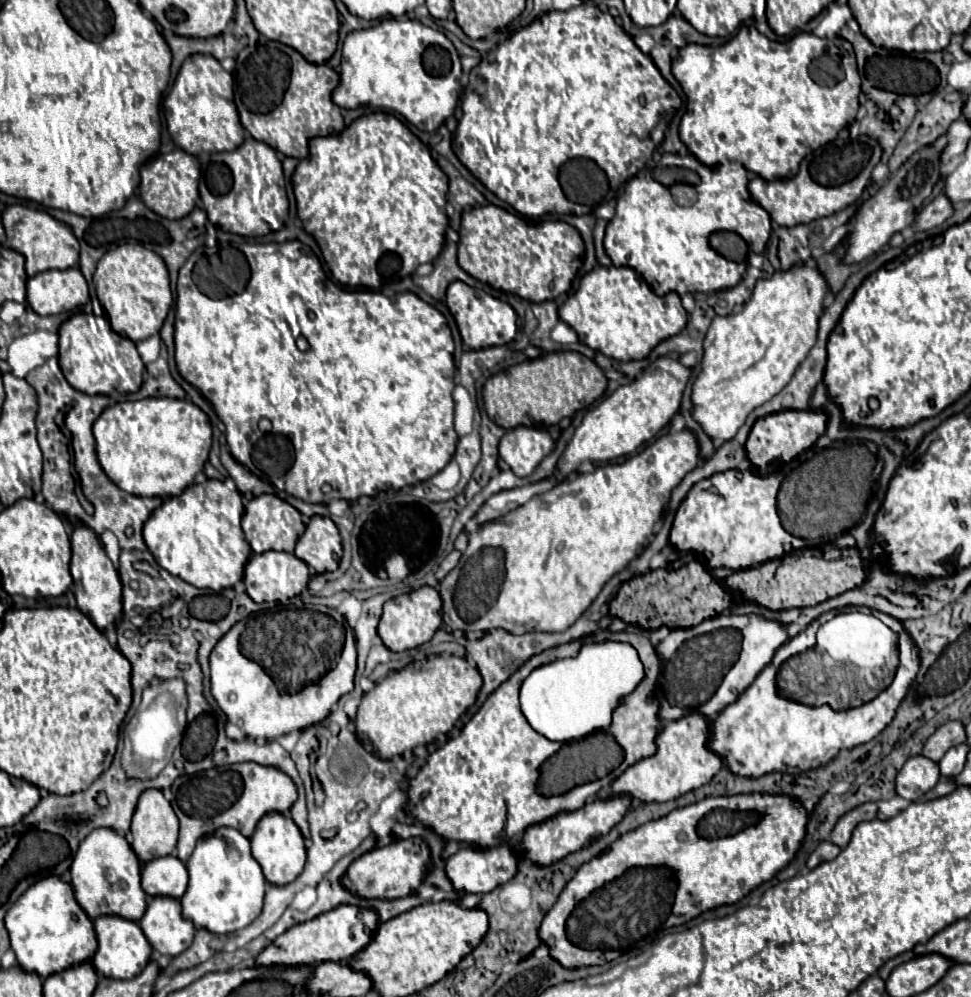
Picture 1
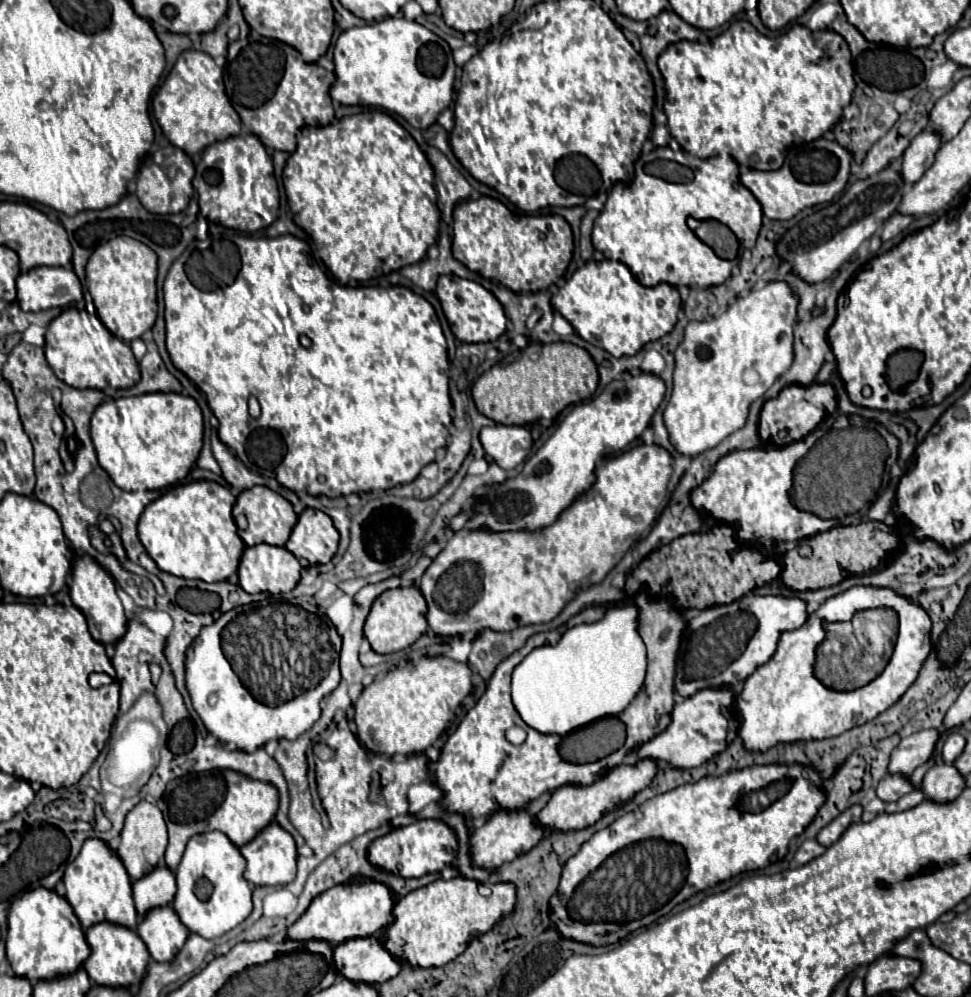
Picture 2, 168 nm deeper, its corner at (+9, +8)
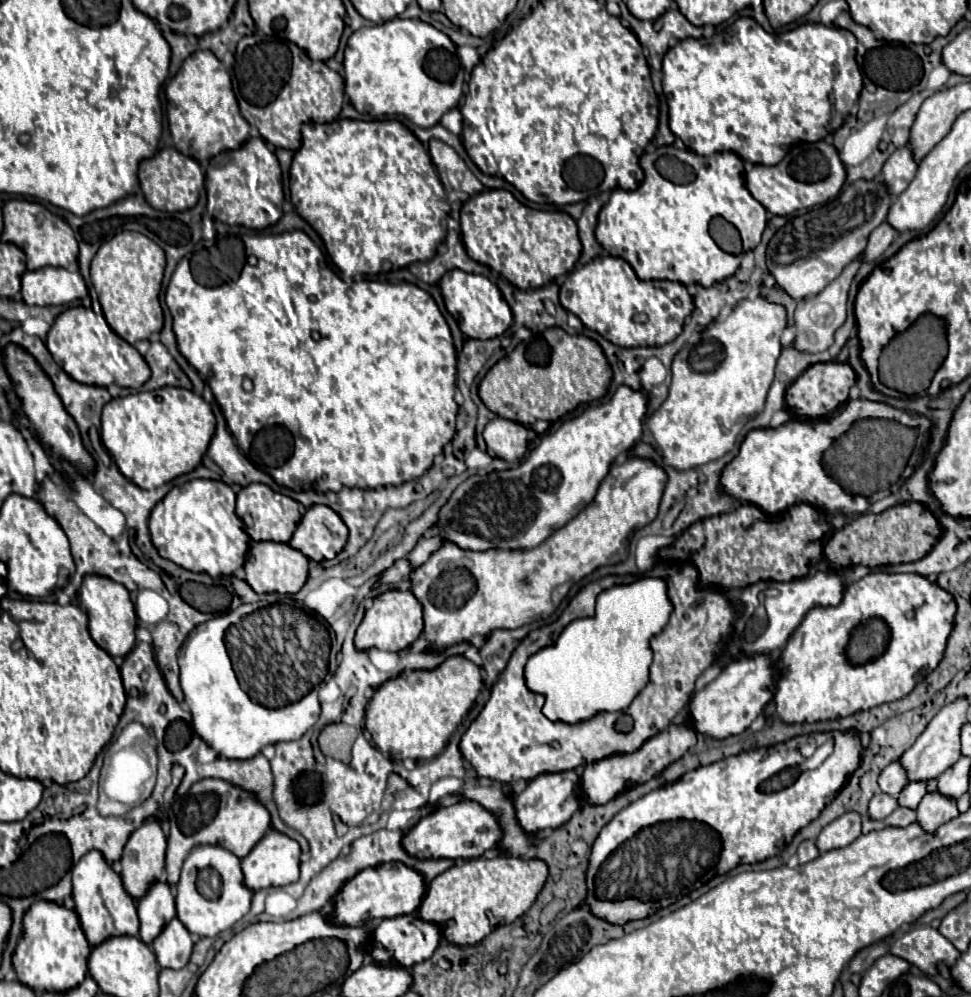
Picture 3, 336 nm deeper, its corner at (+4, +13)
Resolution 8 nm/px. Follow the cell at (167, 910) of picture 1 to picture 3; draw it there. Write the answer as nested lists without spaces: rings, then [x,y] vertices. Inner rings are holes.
[[[173,918],[171,922],[165,924],[161,934],[153,940],[151,948],[157,956],[157,962],[163,968],[177,970],[187,964],[193,950],[193,940],[187,928],[183,926],[183,922],[179,918]]]

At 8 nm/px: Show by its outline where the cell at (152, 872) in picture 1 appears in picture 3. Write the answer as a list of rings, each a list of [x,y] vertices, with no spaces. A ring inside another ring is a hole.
[[[153,882],[145,896],[137,900],[137,914],[141,920],[139,936],[145,944],[161,932],[163,924],[175,916],[175,896],[167,882]]]

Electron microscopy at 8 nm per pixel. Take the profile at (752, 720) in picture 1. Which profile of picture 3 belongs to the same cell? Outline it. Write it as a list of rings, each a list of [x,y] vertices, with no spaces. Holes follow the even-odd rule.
[[[885,572],[867,574],[845,588],[841,604],[813,608],[791,634],[775,662],[773,716],[785,724],[839,720],[905,698],[915,684],[941,662],[947,636],[953,628],[953,616],[953,596],[923,576]],[[911,608],[915,608],[915,618],[909,620],[905,618],[905,612]],[[871,616],[883,618],[889,624],[889,646],[879,660],[867,662],[865,666],[851,666],[845,658],[849,632]]]

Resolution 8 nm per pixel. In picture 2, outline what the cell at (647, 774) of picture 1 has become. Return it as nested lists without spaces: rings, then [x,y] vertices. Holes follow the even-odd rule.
[[[702,689],[702,693],[686,697],[684,701],[674,705],[670,725],[662,733],[658,733],[658,737],[642,745],[638,751],[638,757],[640,759],[650,757],[656,761],[666,759],[666,763],[674,769],[700,767],[706,761],[710,761],[714,755],[726,749],[726,745],[738,735],[738,725],[740,725],[740,717],[734,703],[734,691]]]

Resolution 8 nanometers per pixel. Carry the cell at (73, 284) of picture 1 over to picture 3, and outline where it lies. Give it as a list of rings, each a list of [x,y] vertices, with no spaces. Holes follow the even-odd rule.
[[[45,266],[23,274],[21,294],[29,306],[61,306],[87,298],[87,284],[79,272]]]

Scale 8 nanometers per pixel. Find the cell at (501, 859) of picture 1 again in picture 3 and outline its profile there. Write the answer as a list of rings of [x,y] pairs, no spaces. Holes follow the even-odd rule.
[[[577,772],[543,774],[531,780],[527,788],[513,800],[517,822],[525,830],[525,834],[541,834],[545,830],[555,830],[557,826],[563,826],[573,816],[573,812],[579,810],[583,800],[581,788],[577,782],[579,782]]]

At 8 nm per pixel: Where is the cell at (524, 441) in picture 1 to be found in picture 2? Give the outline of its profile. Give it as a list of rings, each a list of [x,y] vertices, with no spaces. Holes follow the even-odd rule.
[[[518,425],[482,427],[480,441],[486,455],[490,455],[502,469],[514,469],[520,465],[532,447],[530,433]]]

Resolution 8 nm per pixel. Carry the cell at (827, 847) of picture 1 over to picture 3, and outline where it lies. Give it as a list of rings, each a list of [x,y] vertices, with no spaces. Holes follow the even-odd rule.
[[[805,840],[799,844],[799,850],[797,850],[797,856],[799,856],[799,862],[801,864],[807,864],[811,860],[815,860],[819,856],[819,850],[815,846],[815,840]]]

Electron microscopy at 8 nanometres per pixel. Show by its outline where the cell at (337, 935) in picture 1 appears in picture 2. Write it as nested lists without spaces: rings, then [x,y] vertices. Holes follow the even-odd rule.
[[[354,881],[346,885],[334,885],[312,901],[308,911],[288,929],[288,937],[294,941],[324,939],[336,945],[352,937],[370,937],[374,933],[382,933],[392,923],[394,903],[394,891],[380,881]]]

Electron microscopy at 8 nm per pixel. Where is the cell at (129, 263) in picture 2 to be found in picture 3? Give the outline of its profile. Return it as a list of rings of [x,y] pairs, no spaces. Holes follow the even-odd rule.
[[[122,231],[105,242],[91,262],[91,282],[97,290],[103,314],[109,326],[129,344],[147,340],[163,326],[159,290],[165,270],[165,252],[147,236],[134,231]]]

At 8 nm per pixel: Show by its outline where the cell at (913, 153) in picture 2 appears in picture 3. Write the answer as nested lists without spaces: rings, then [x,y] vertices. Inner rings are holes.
[[[911,146],[897,148],[891,158],[883,166],[883,182],[891,188],[891,194],[897,196],[907,188],[907,184],[915,178],[919,162],[915,162],[915,154]]]

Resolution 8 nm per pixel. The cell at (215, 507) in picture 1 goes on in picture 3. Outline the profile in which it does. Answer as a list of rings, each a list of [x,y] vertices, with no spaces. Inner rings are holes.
[[[191,480],[169,490],[149,518],[153,546],[161,558],[191,572],[231,576],[243,566],[251,538],[235,514],[235,492],[221,480]]]

